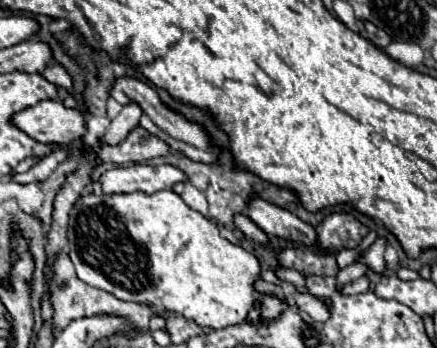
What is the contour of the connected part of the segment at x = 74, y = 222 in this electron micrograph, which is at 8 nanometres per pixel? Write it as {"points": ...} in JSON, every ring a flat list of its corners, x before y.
{"points":[[159,191,155,195,87,193,79,197,69,213,69,257,77,269,77,277,87,285,103,289,123,301,163,307,201,327,223,329,227,325,241,325,247,321,247,313,257,301,263,309,263,323,273,321,287,307,281,299,255,291,253,281,261,271,255,255,223,239,219,227,211,223,209,217,193,211,175,191]]}

